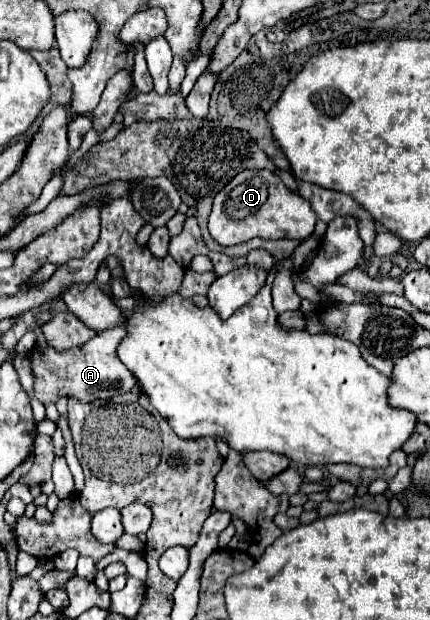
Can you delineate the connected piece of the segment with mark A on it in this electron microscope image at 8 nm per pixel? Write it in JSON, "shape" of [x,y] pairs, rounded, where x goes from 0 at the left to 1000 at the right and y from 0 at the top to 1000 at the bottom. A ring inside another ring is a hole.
{"shape":[[[281,526],[249,529],[230,535],[221,545],[212,545],[212,552],[198,552],[198,558],[188,561],[174,558],[151,568],[133,568],[114,555],[95,558],[91,552],[81,552],[67,574],[77,610],[81,610],[81,619],[77,619],[81,642],[100,655],[109,655],[109,652],[128,652],[137,642],[174,642],[184,648],[216,648],[216,645],[244,645],[244,642],[263,642],[272,635],[300,632],[319,616],[309,603],[286,590],[286,584],[267,577],[267,565],[286,542],[291,542],[291,532]]]}

